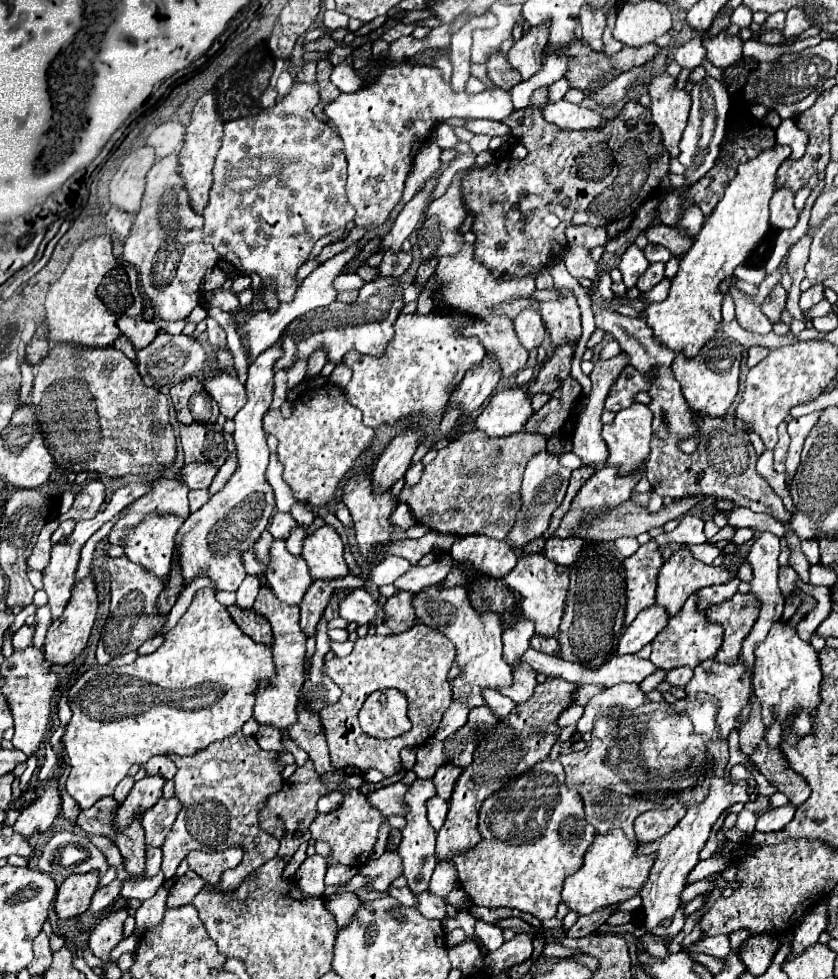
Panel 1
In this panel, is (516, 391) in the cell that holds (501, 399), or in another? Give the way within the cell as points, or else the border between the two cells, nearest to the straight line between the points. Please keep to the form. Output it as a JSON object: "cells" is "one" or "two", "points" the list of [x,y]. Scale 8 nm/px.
{"cells":"one","points":[[511,399]]}

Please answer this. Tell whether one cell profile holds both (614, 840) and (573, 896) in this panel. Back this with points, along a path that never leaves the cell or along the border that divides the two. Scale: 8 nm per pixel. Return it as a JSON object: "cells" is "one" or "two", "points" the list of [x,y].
{"cells":"one","points":[[576,885]]}

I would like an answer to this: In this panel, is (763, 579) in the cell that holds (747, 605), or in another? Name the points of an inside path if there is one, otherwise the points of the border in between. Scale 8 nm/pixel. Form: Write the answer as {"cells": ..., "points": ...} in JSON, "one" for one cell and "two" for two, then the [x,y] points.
{"cells":"two","points":[[740,656],[742,644],[746,636],[752,631],[761,610],[760,600],[751,591]]}

